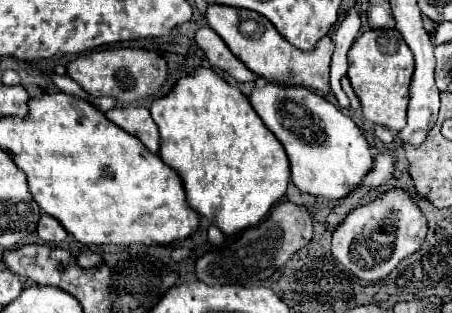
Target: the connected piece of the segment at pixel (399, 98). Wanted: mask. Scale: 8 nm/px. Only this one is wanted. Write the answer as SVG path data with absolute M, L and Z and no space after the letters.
M369 29L349 49L349 81L363 105L363 113L371 123L379 123L393 131L401 131L407 119L409 81L413 75L411 49L397 29Z

